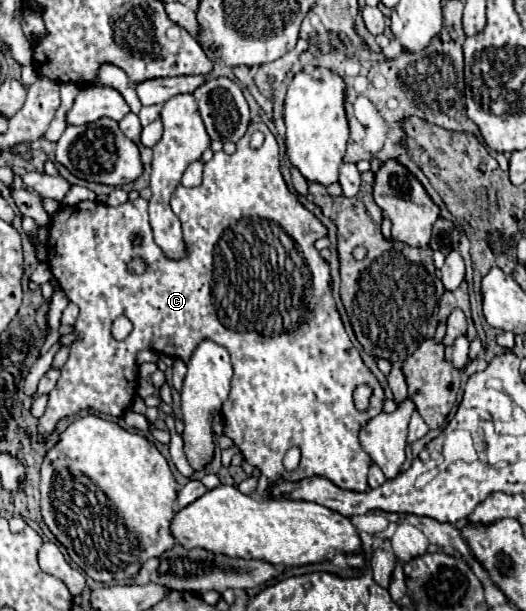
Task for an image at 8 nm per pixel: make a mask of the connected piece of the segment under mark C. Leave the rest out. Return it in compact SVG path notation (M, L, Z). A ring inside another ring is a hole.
M263 122L249 124L247 134L237 142L233 154L215 152L205 164L201 186L177 186L171 206L183 224L187 242L187 256L179 262L165 258L155 244L147 220L147 200L143 198L127 200L115 208L85 200L73 206L61 206L55 212L47 238L47 252L51 252L47 264L67 298L79 306L79 316L73 324L77 338L71 344L69 360L61 368L57 386L49 392L45 414L39 418L37 442L43 444L61 418L75 416L87 408L109 416L125 414L137 394L137 352L153 350L187 364L201 340L213 340L229 352L233 364L231 394L223 404L225 434L235 442L243 458L259 470L257 492L261 498L273 498L269 496L271 486L279 480L297 482L313 476L327 478L345 490L367 492L371 458L361 448L357 434L367 420L381 412L383 388L363 364L343 328L331 296L329 266L313 246L317 238L327 236L327 228L285 186L279 170L279 148L271 130ZM255 130L265 134L265 142L257 150L249 146ZM135 236L139 238L139 246L133 244ZM135 256L141 256L149 264L141 276L127 272L127 262ZM119 316L127 316L133 324L131 334L121 342L111 334L111 324ZM361 384L373 388L373 404L365 412L359 412L353 402L353 392ZM291 446L299 446L303 454L301 466L295 472L283 468L283 456Z

